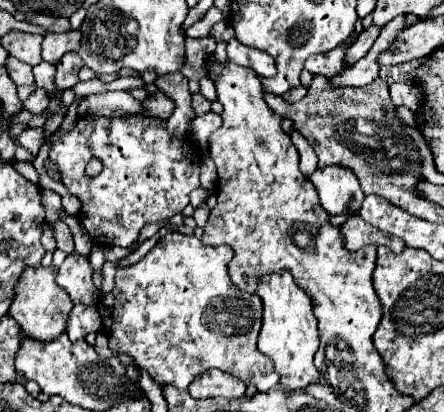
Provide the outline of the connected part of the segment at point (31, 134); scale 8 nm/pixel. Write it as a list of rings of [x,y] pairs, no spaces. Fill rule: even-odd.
[[[38,127],[38,128],[28,128],[26,130],[24,130],[18,137],[18,140],[20,141],[21,145],[28,149],[29,152],[32,154],[33,159],[31,161],[31,163],[33,162],[33,160],[35,159],[35,157],[37,156],[41,146],[42,146],[42,139],[43,139],[43,131],[44,131],[44,127]]]

